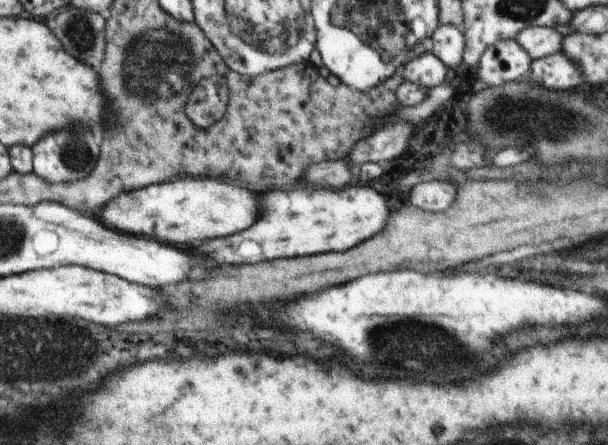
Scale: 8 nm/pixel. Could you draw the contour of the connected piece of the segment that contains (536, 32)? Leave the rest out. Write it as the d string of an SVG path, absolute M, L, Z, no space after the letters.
M531 26L521 30L515 39L534 60L560 53L563 36L555 28Z

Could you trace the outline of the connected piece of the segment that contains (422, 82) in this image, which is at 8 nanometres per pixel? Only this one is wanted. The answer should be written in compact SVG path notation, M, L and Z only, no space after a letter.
M422 53L402 67L404 80L418 86L432 87L444 83L448 67L432 53Z

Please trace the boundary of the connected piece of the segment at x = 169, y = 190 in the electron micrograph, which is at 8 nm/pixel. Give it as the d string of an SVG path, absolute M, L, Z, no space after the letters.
M180 178L164 184L150 184L140 190L124 192L116 202L108 202L100 210L104 226L112 226L120 232L140 234L141 237L160 238L160 242L172 242L172 246L196 246L204 240L230 236L234 230L248 228L259 220L259 204L256 194L240 188L236 182L223 179Z

